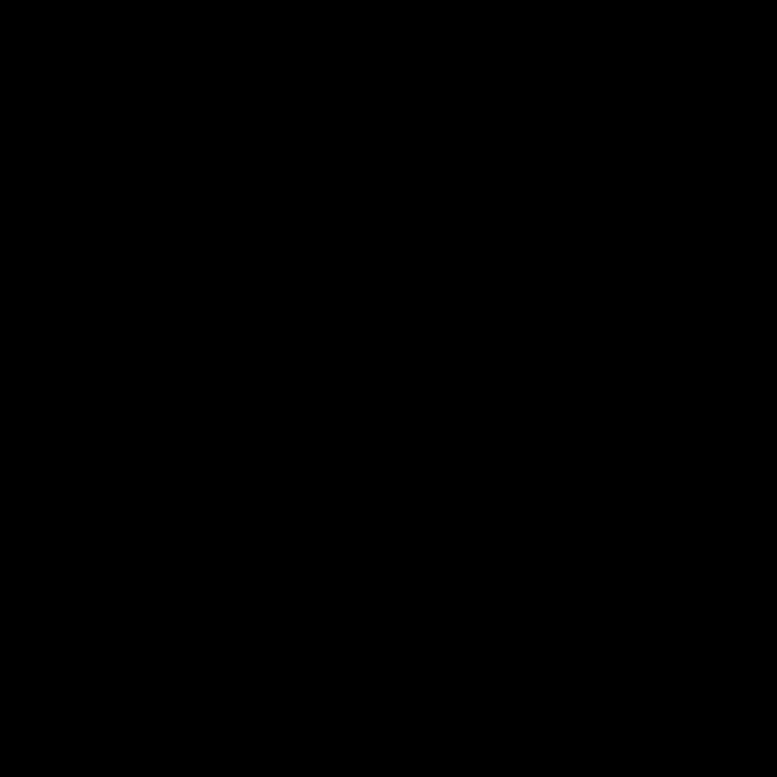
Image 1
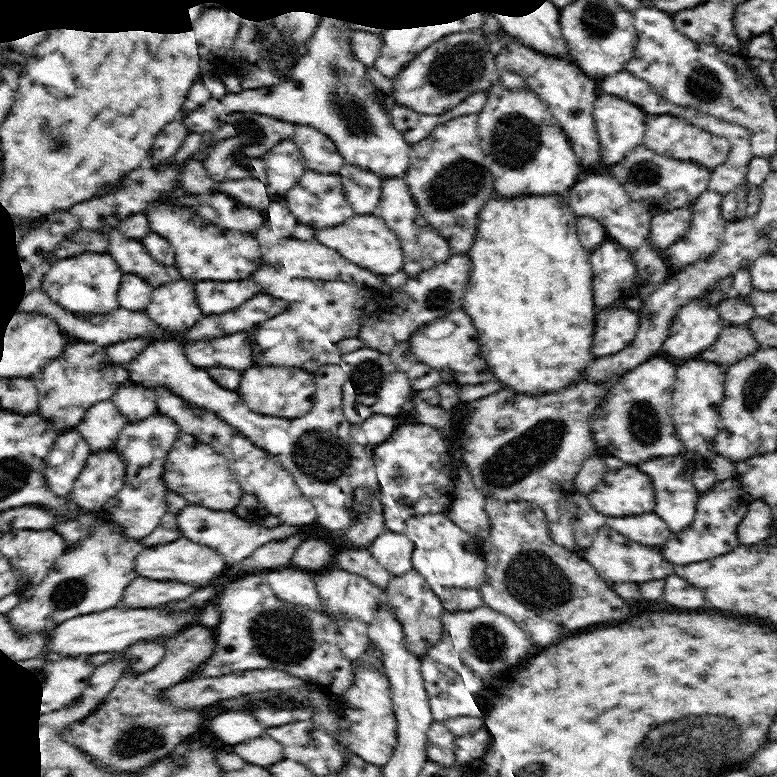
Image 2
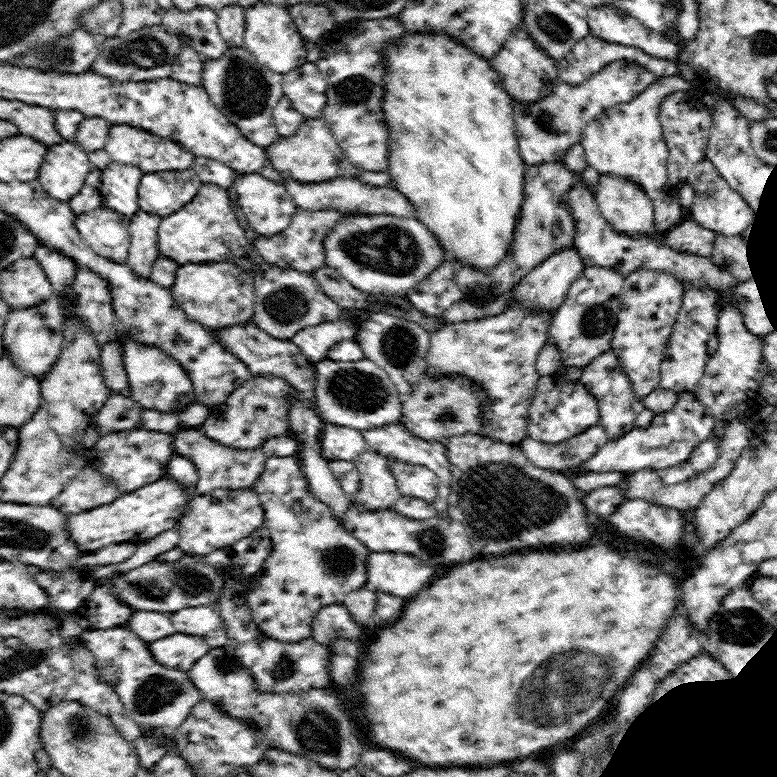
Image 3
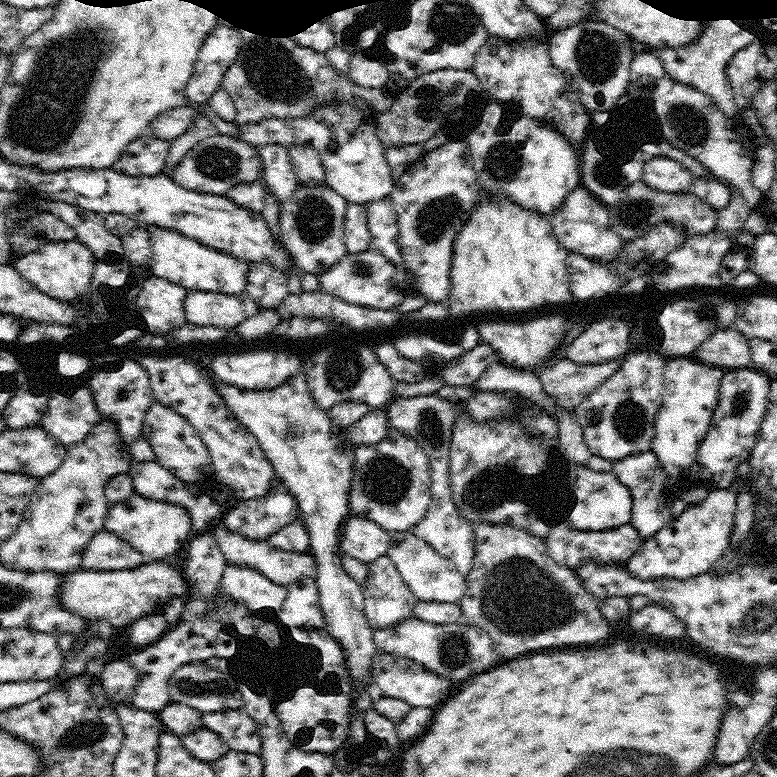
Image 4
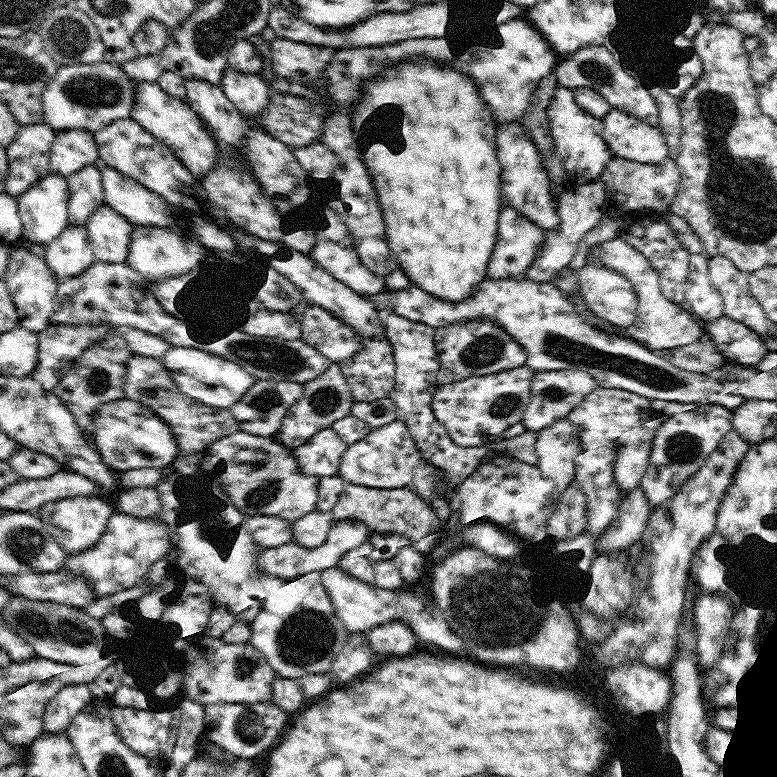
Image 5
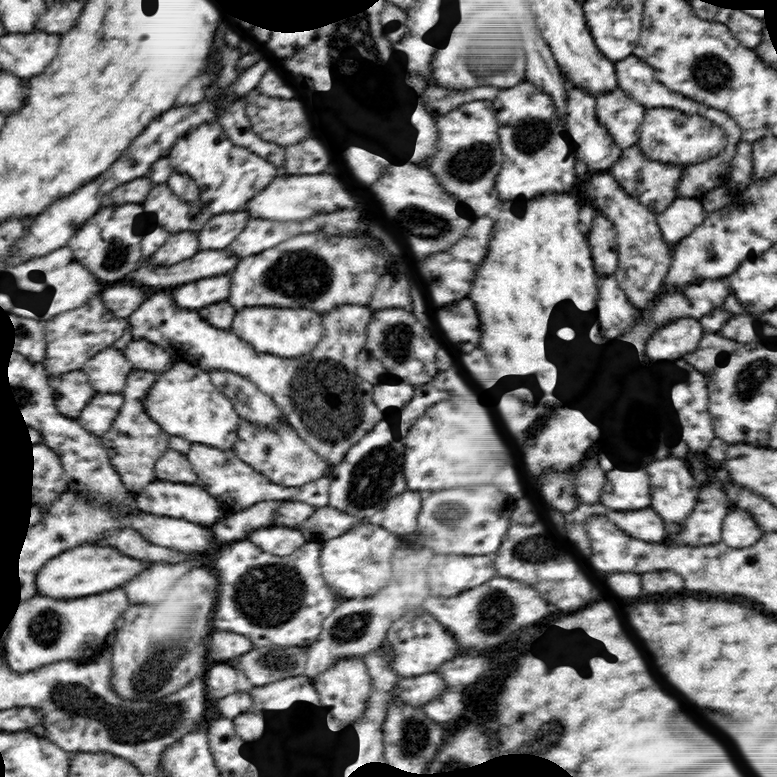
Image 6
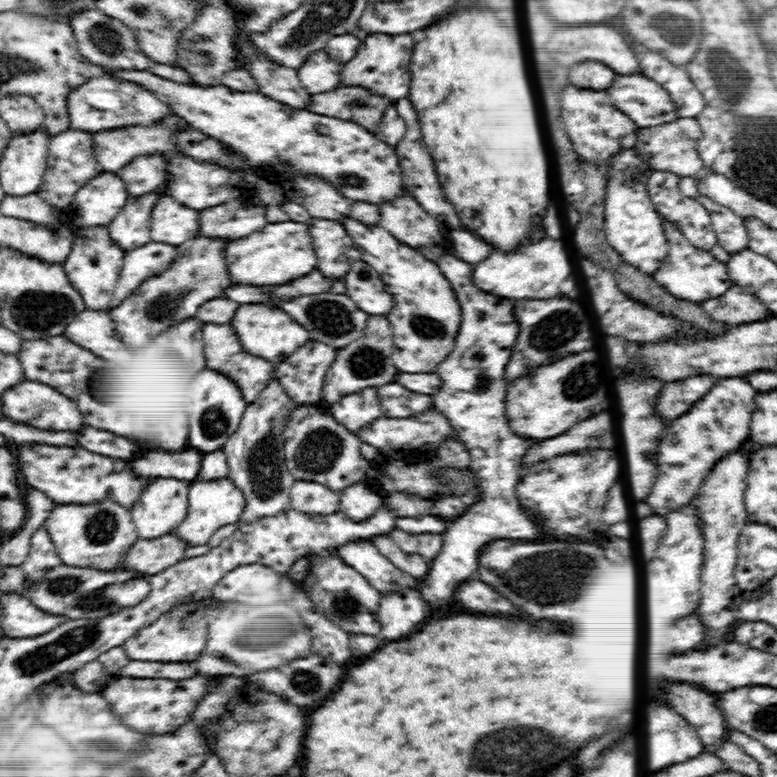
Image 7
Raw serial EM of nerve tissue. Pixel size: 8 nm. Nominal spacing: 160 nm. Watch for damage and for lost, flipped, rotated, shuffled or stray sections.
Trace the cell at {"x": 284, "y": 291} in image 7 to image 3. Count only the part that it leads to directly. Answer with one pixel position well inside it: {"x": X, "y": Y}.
{"x": 301, "y": 249}

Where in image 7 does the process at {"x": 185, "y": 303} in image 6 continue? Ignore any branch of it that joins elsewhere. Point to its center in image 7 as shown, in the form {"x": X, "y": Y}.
{"x": 268, "y": 258}

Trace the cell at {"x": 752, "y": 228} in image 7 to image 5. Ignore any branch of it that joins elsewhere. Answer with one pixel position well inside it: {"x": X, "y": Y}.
{"x": 739, "y": 304}

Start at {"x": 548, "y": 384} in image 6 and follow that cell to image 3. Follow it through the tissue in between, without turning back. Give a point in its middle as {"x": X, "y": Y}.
{"x": 457, "y": 145}

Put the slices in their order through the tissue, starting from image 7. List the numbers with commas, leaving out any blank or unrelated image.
7, 5, 3, 4, 2, 6

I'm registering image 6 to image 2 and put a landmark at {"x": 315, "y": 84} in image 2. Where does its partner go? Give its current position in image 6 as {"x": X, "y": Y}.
{"x": 329, "y": 51}

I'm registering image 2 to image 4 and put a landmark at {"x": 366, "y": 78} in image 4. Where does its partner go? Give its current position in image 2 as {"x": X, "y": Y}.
{"x": 362, "y": 53}

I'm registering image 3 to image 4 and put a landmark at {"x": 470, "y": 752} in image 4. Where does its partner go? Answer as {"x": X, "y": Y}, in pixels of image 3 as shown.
{"x": 447, "y": 651}

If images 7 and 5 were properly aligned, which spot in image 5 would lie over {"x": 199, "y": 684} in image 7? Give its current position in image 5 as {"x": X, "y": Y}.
{"x": 171, "y": 719}

